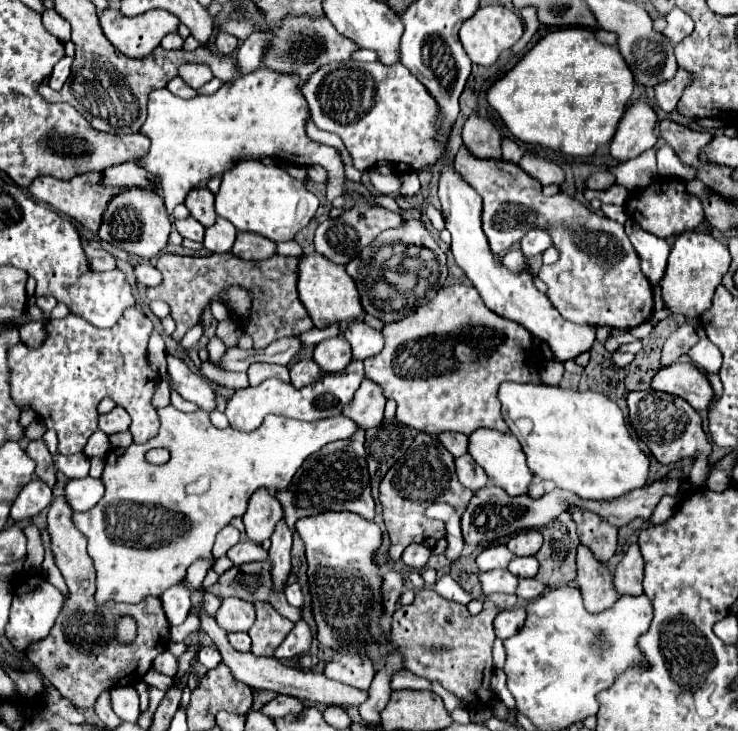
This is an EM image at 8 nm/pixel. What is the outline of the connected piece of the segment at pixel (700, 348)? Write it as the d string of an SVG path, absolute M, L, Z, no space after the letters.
M702 337L690 351L688 351L692 363L696 367L700 367L706 373L718 373L720 365L722 365L722 353L718 351L718 347L708 339Z

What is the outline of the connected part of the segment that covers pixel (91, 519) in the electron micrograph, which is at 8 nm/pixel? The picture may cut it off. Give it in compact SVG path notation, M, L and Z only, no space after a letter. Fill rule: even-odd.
M168 405L168 407L158 409L158 415L160 415L160 431L158 431L158 435L156 435L154 439L150 439L150 441L146 441L146 443L142 443L142 445L132 443L132 445L126 447L126 449L112 449L112 451L106 453L106 459L104 459L104 461L106 461L106 467L104 467L104 473L102 473L102 481L104 481L104 485L106 485L106 495L104 495L104 497L98 501L98 505L94 505L90 511L74 513L74 523L76 523L76 527L86 535L86 539L88 539L88 553L90 553L90 557L94 559L94 565L96 565L96 575L98 575L98 579L96 579L96 585L98 585L98 589L96 589L96 601L98 601L98 603L106 603L106 601L138 603L138 601L144 601L146 597L160 597L170 585L176 585L176 583L186 575L186 569L188 569L196 559L210 559L210 561L214 561L212 545L214 545L216 533L218 533L224 525L228 525L232 517L242 517L242 515L244 515L244 511L246 511L246 507L248 507L248 499L250 499L250 495L252 495L256 489L260 489L260 487L270 489L270 491L286 489L286 487L290 485L294 473L298 471L298 467L302 465L302 461L304 461L308 455L316 453L316 451L322 449L326 443L332 443L332 441L336 441L336 439L348 439L354 431L358 431L358 425L354 425L354 421L350 421L350 417L342 417L342 415L330 417L330 419L322 419L322 421L314 421L314 423L294 421L294 419L270 415L270 417L264 419L264 423L260 425L260 429L256 429L256 431L252 431L252 433L242 433L242 431L236 431L236 429L232 429L232 427L216 429L216 427L210 423L208 413L202 411L202 409L198 409L198 411L194 411L194 413L182 413L182 411L174 409L172 405ZM150 447L166 447L166 449L170 451L170 459L172 459L172 461L168 459L170 465L166 465L166 463L164 463L164 465L150 465L150 463L144 459L144 453L146 453ZM154 507L164 507L164 509L174 511L174 513L178 513L178 515L182 515L182 517L188 517L190 529L186 529L184 533L178 531L178 535L170 535L170 529L160 527L160 525L162 525L162 523L160 523L160 515L158 515L158 517L154 515Z

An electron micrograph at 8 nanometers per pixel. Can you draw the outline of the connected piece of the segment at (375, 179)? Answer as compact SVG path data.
M372 169L370 171L370 181L372 181L372 187L376 189L376 193L390 195L390 197L398 195L398 189L400 189L398 175L382 175L376 169Z

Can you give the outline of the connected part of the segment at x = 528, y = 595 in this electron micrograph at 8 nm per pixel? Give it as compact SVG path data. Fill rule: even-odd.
M520 579L516 595L522 597L522 599L526 599L526 601L532 601L532 599L540 597L544 593L544 589L546 587L540 581L536 581L536 579Z

